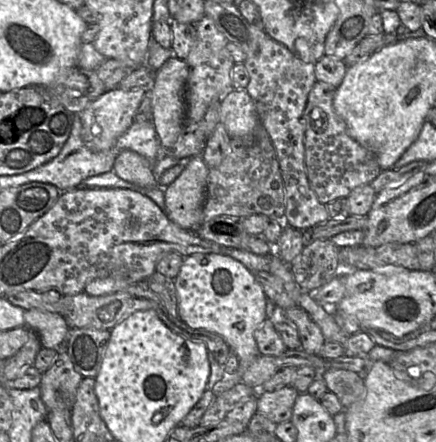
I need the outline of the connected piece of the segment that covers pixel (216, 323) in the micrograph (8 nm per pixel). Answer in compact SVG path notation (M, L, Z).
M197 253L184 257L174 279L178 301L178 317L194 329L205 329L222 337L238 358L238 370L215 384L215 396L241 382L241 376L260 354L254 332L267 319L267 297L260 284L241 262L217 253Z

